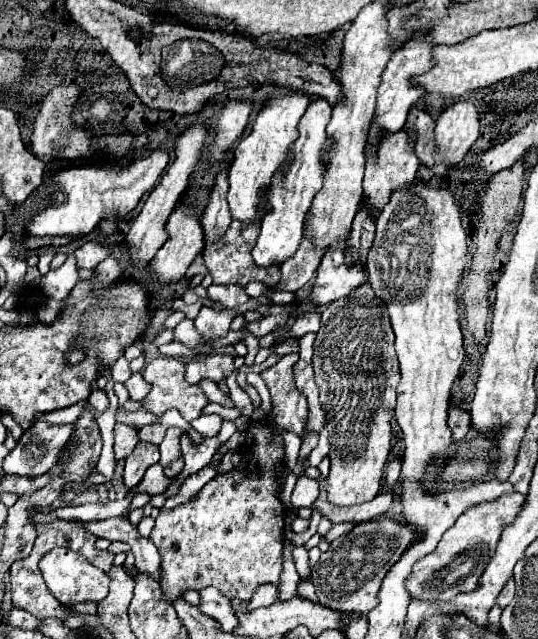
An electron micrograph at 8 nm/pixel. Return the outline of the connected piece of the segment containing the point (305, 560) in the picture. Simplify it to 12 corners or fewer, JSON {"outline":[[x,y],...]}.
{"outline":[[305,544],[293,546],[293,560],[299,576],[309,580],[309,554]]}

